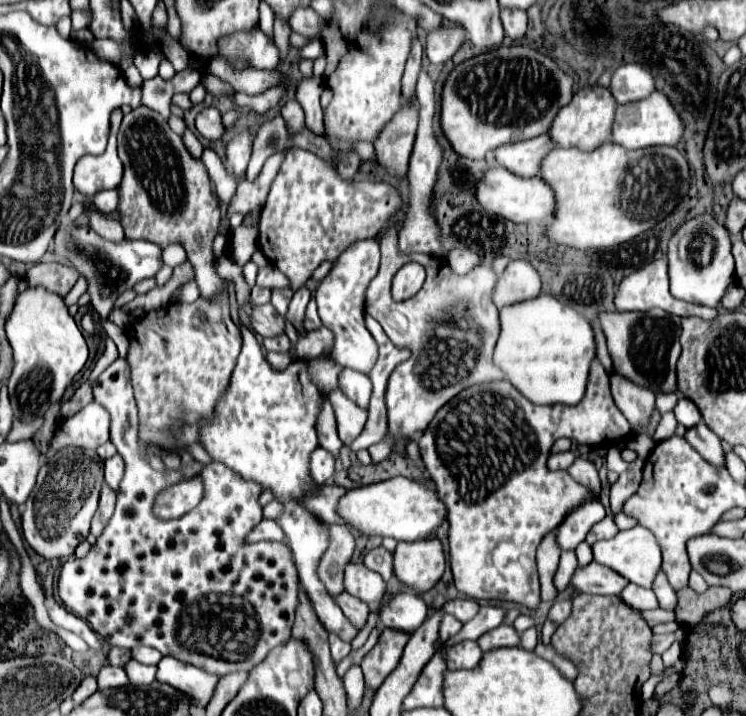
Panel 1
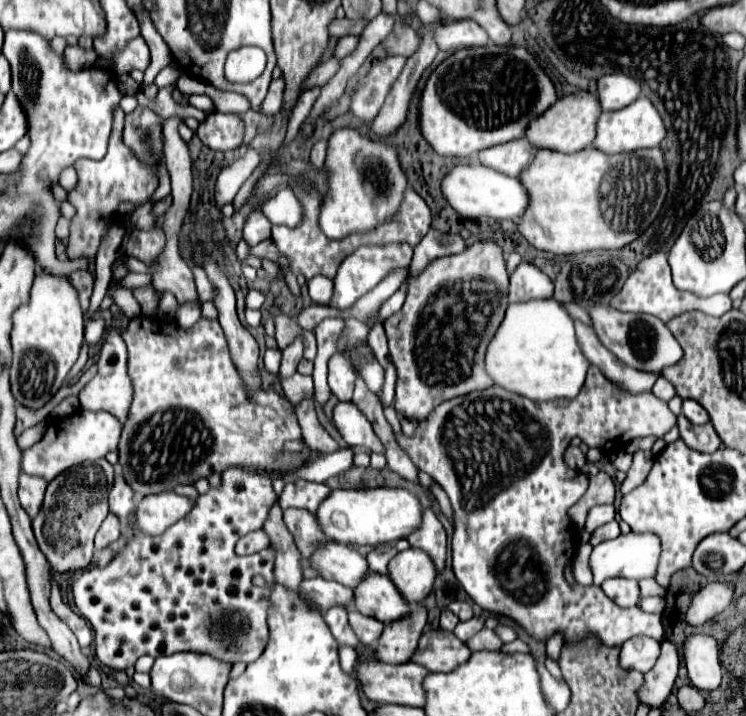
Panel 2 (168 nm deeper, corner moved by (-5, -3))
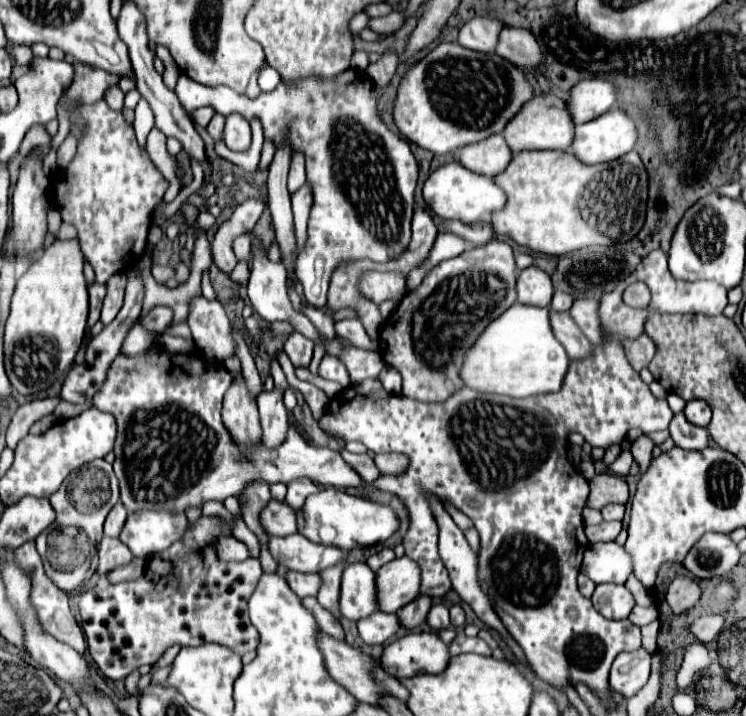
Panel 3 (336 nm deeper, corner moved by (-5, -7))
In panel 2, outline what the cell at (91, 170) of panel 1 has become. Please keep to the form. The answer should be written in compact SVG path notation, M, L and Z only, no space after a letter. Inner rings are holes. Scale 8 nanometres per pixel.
M115 107L113 109L113 129L111 129L111 137L109 137L109 149L107 155L101 161L93 161L93 159L79 159L75 163L75 171L77 171L77 185L75 189L71 189L67 193L69 203L75 207L75 215L71 219L71 237L69 237L69 259L75 257L95 257L103 237L107 235L107 229L111 227L111 223L107 223L107 219L111 219L117 213L117 207L121 201L127 203L145 203L153 197L159 181L155 181L155 175L149 167L145 167L131 149L125 147L123 143L123 109Z

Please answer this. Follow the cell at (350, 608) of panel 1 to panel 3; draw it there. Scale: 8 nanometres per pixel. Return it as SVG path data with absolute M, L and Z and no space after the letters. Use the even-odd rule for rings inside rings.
M289 571L287 583L297 593L297 597L301 597L301 599L317 597L317 593L321 589L321 577L313 575L313 573L293 573L293 571Z

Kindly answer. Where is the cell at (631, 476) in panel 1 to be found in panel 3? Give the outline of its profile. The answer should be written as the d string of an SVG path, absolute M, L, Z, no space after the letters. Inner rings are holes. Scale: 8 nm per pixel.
M641 435L631 443L631 453L635 457L635 463L639 465L639 475L645 475L645 471L651 465L651 459L653 459L651 451L653 451L653 443L645 435Z

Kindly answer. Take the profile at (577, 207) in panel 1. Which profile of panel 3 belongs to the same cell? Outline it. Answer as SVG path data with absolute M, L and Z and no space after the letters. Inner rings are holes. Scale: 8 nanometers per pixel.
M523 151L513 157L505 173L497 175L495 181L497 185L507 193L507 205L503 211L493 213L493 227L499 235L509 235L515 243L529 247L535 253L545 253L545 255L565 255L571 251L579 251L583 247L593 247L593 245L609 245L597 229L589 229L589 223L577 213L577 197L585 193L585 185L593 181L597 175L597 165L585 165L573 157L569 151Z

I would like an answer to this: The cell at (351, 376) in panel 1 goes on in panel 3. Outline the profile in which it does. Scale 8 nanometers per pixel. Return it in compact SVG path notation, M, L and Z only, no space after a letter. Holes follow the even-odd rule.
M325 355L325 357L323 357L323 361L321 361L321 365L319 365L319 375L321 375L323 379L327 379L327 381L339 383L341 389L347 389L347 387L351 385L345 365L343 365L339 359L331 357L331 355Z

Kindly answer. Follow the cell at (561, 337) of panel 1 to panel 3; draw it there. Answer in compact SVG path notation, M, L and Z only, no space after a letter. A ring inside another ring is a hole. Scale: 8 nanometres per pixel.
M515 303L497 321L491 321L477 343L467 351L461 377L469 389L509 397L533 397L557 393L565 381L571 359L555 339L549 309Z

